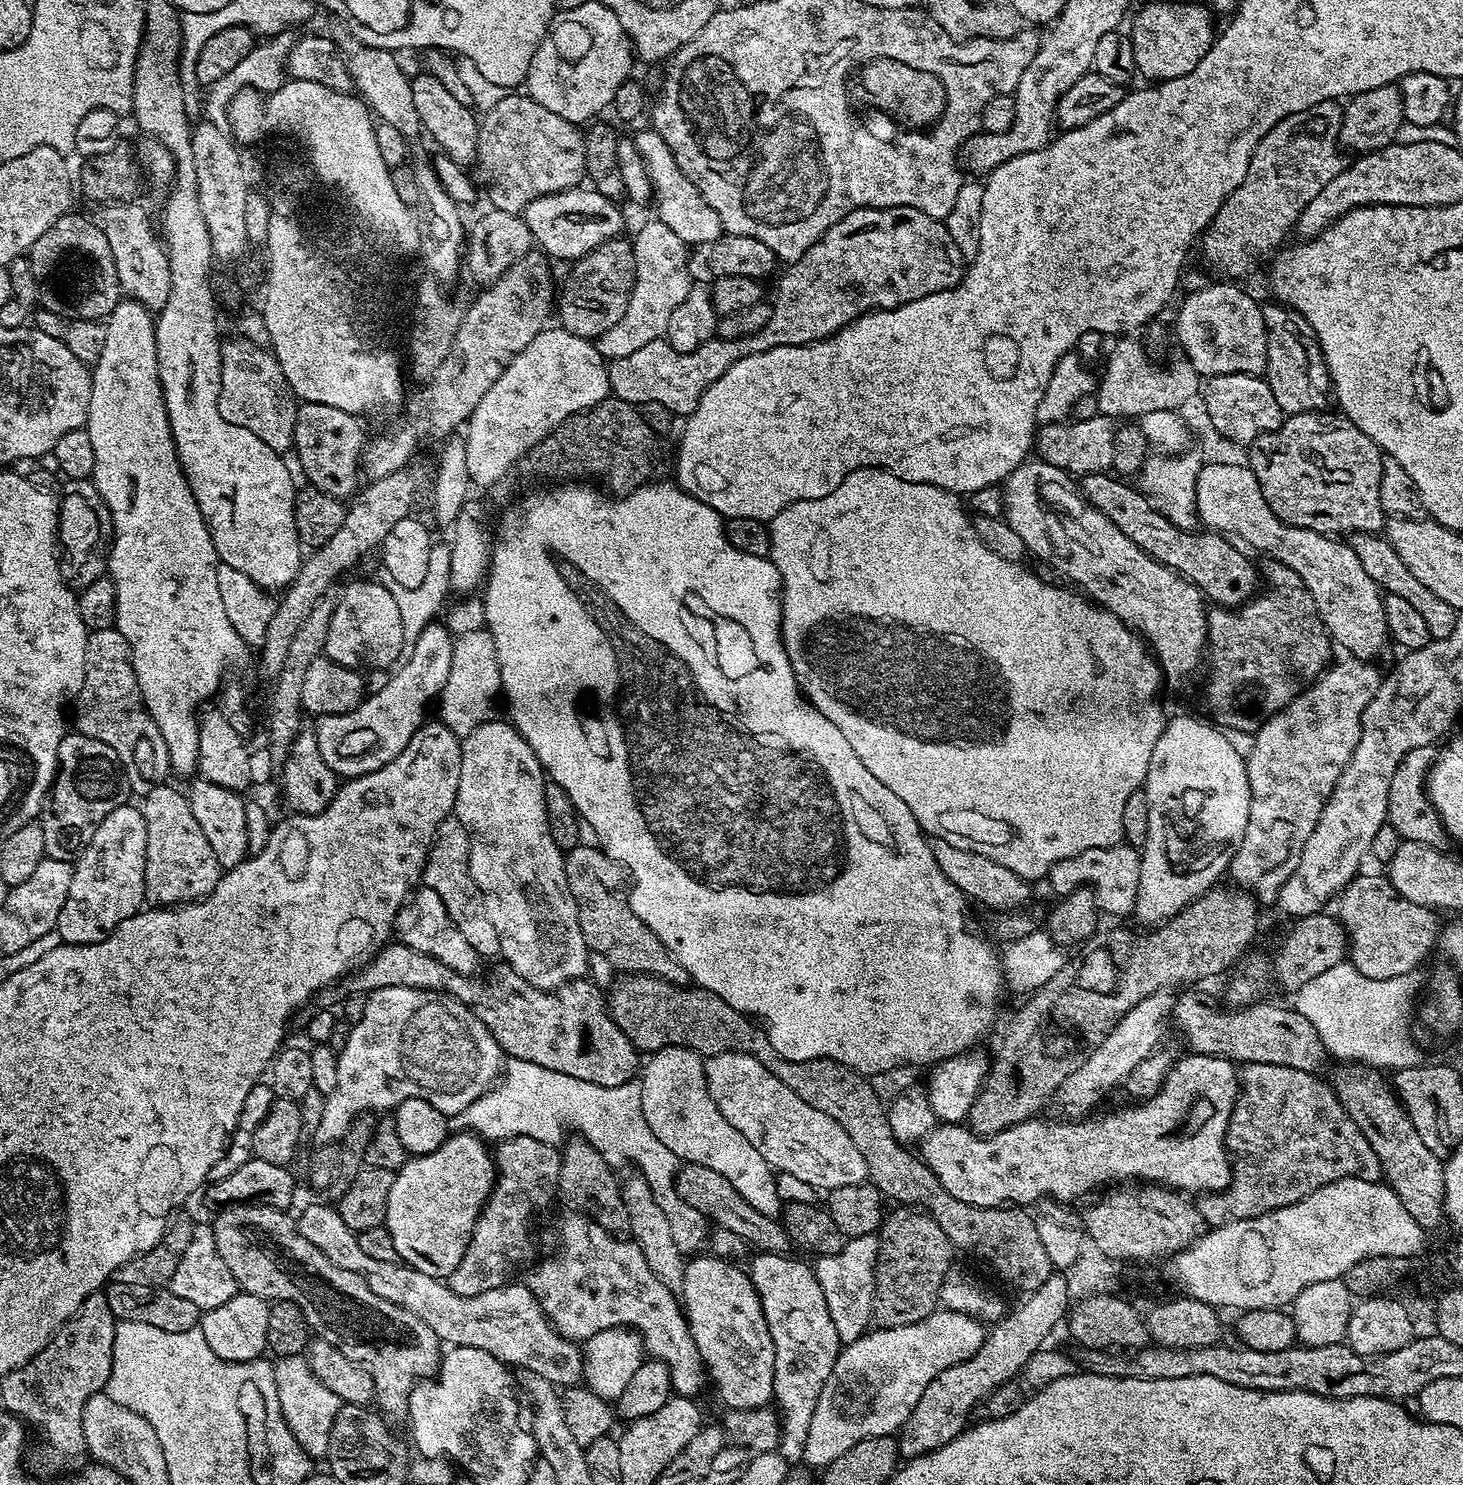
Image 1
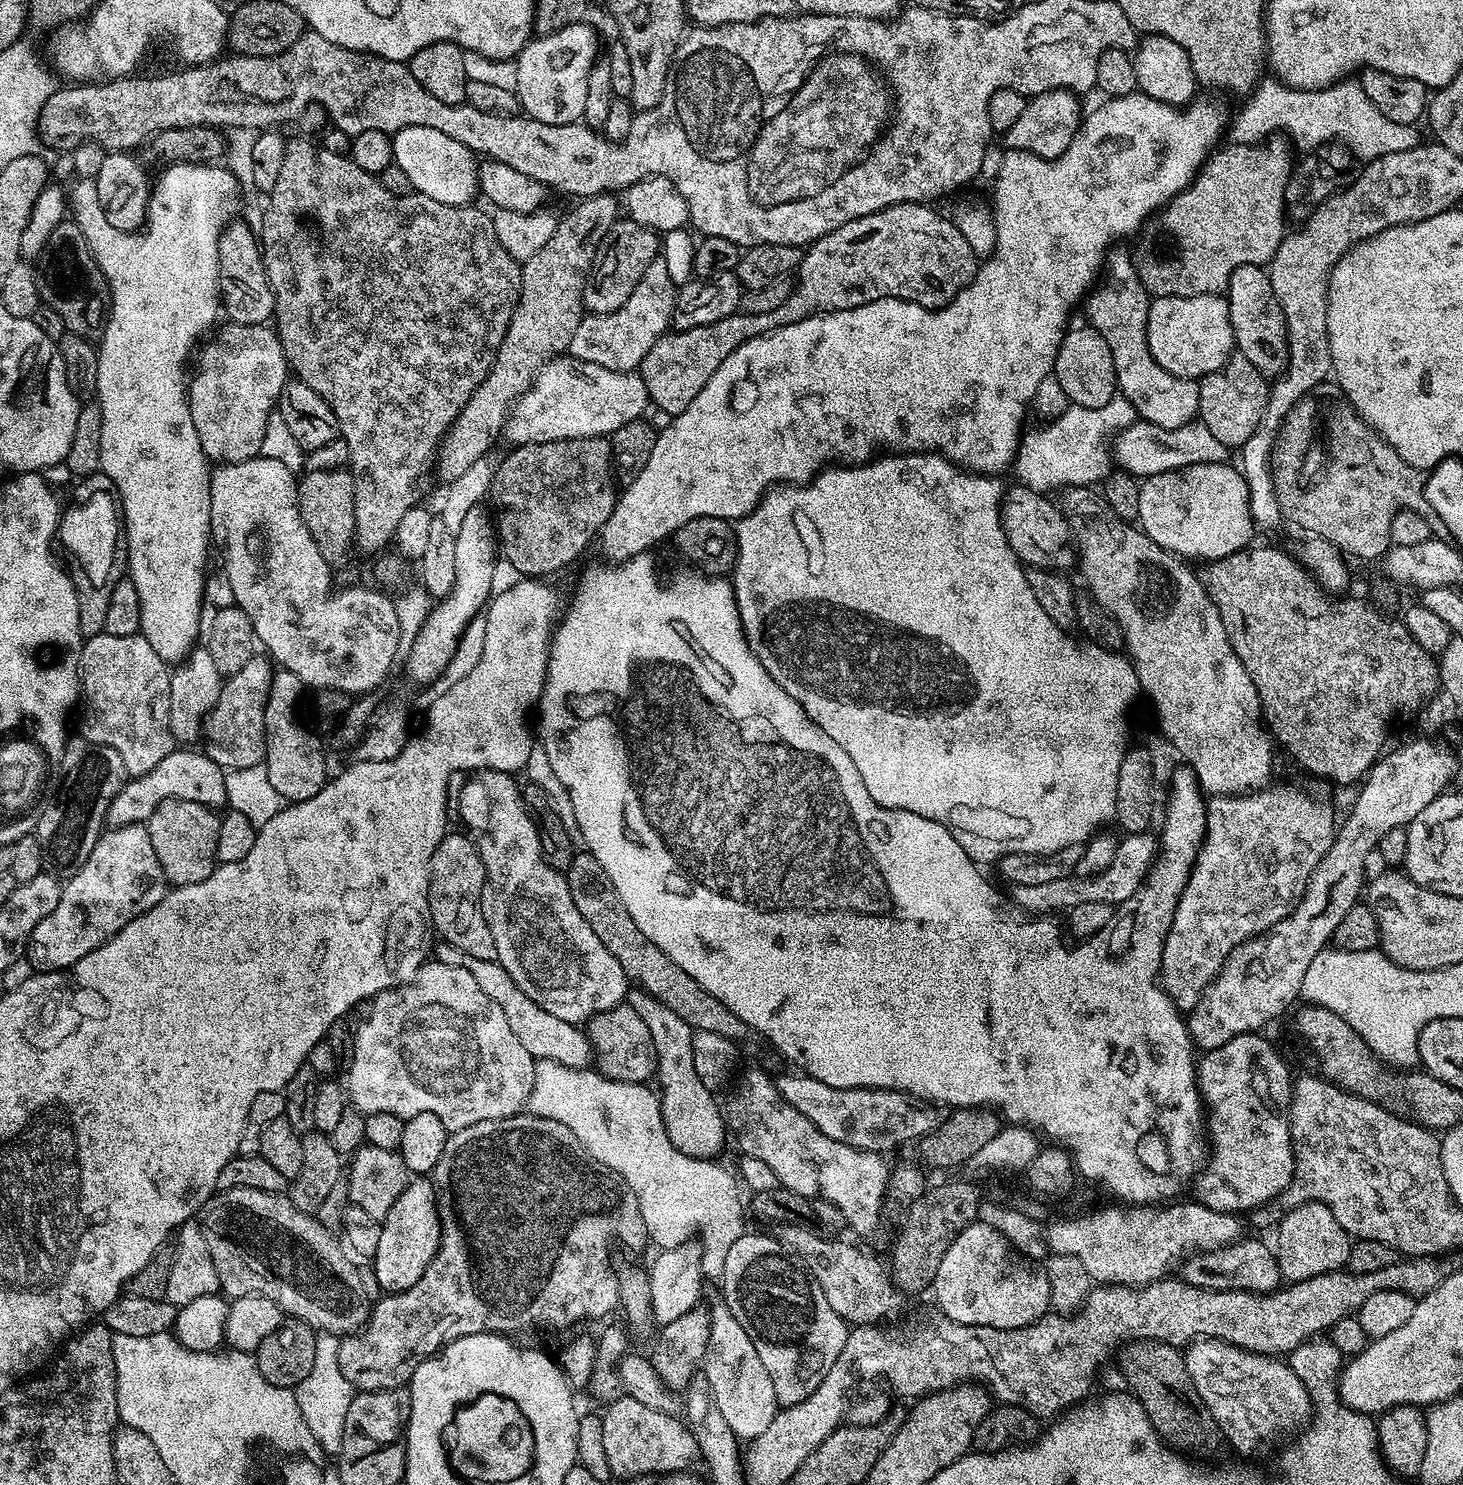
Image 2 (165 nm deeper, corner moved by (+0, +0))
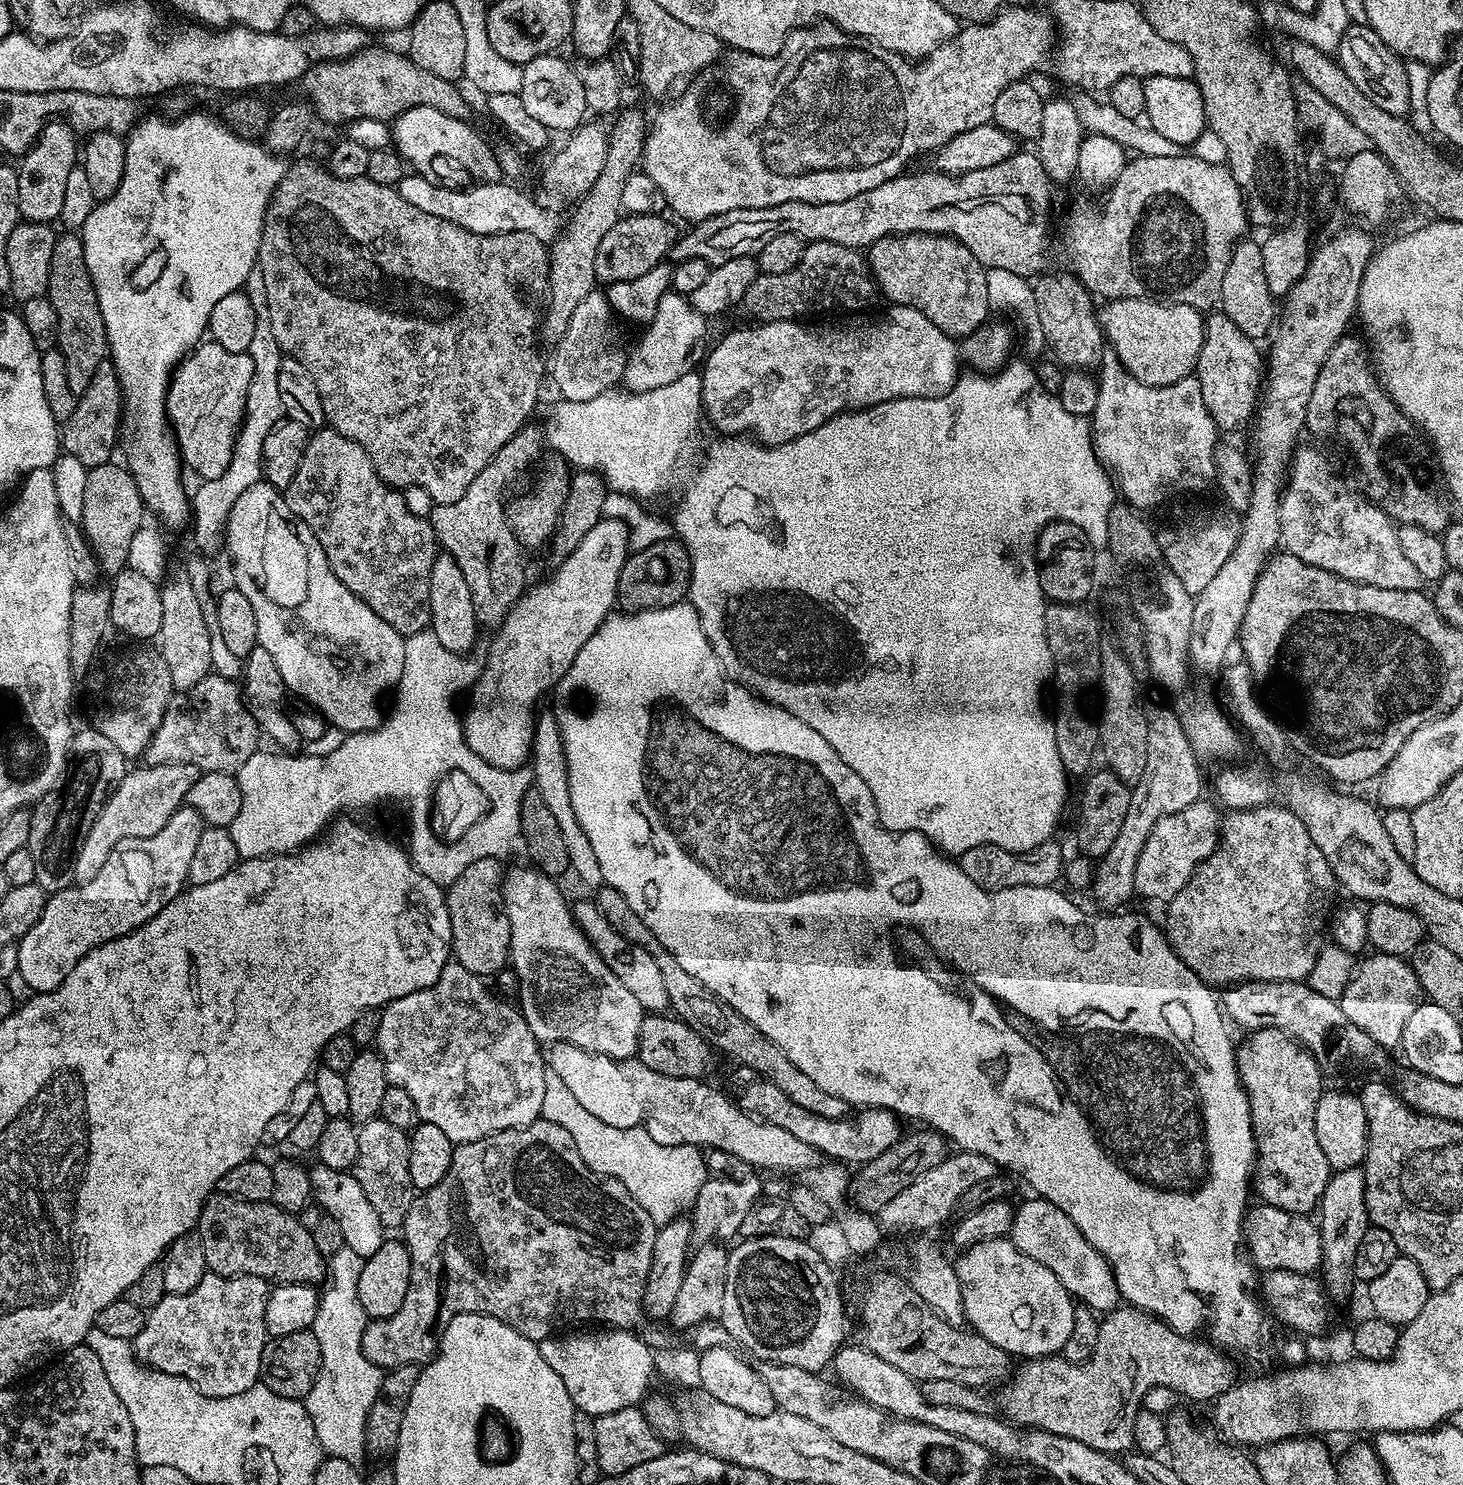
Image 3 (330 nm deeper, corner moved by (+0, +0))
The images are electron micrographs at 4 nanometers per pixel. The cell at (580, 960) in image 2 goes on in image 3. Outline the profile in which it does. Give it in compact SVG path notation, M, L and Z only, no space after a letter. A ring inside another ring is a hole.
M532 866L525 876L504 877L504 909L510 918L512 950L510 968L516 973L520 1001L518 1007L524 1013L524 1021L530 1026L536 1039L545 1045L573 1044L587 1052L597 1052L615 1060L631 1060L640 1047L640 1031L646 1015L643 1006L614 978L610 966L594 950L576 925L569 901L564 901L555 879L545 876L539 868Z

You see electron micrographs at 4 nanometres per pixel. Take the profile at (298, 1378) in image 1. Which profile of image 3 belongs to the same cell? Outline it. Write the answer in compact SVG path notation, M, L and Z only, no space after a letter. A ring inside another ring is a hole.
M346 1247L338 1250L338 1254L327 1261L326 1270L330 1280L332 1276L332 1282L322 1292L318 1314L310 1329L322 1346L322 1366L310 1394L302 1401L304 1409L310 1414L310 1422L314 1422L314 1434L318 1434L321 1449L329 1457L346 1459L357 1466L363 1465L364 1456L366 1457L366 1422L374 1402L380 1396L380 1387L385 1378L385 1373L374 1362L370 1362L363 1350L363 1334L370 1323L358 1296L358 1278L362 1278L364 1261L365 1257L354 1254L354 1250Z

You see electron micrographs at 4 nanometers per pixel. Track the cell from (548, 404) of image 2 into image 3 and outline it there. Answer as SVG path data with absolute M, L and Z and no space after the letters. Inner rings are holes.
M671 290L662 294L656 316L643 329L644 337L637 342L636 349L628 352L628 367L624 370L623 383L633 391L645 392L683 376L689 371L688 359L691 358L692 351L708 336L708 324L709 317L694 310L689 297Z

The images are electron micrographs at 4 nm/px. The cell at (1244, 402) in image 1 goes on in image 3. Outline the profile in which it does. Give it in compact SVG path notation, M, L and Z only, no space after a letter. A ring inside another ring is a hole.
M1223 310L1212 314L1204 321L1204 341L1194 378L1202 386L1206 410L1210 410L1217 429L1232 432L1247 420L1249 423L1258 411L1258 401L1262 396L1262 356L1260 360L1257 341L1242 334Z

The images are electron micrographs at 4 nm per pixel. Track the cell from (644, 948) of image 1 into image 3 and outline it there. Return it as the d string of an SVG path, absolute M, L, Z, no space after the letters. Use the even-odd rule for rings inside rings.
M604 886L596 893L596 905L600 907L602 914L606 914L610 923L626 938L645 948L654 958L654 962L658 962L658 970L662 970L662 978L666 978L666 994L671 1011L679 1019L685 1020L698 1034L702 1034L704 1040L708 1041L717 1053L725 1052L737 1060L737 1065L758 1070L758 1074L774 1082L778 1090L783 1090L794 1102L798 1102L798 1106L805 1107L812 1114L831 1120L842 1120L849 1115L850 1105L845 1100L837 1098L834 1094L826 1094L826 1090L822 1090L822 1086L816 1085L808 1075L802 1074L802 1070L798 1070L798 1066L794 1066L794 1062L790 1062L790 1058L786 1058L782 1049L770 1042L770 1038L766 1038L766 1034L762 1034L758 1026L754 1026L749 1020L742 1018L738 1010L729 1008L723 1000L719 1000L710 989L702 986L702 982L698 982L698 978L694 978L694 974L682 970L682 966L678 966L678 958L674 958L674 954L665 950L662 942L658 942L646 922L642 922L642 918L634 914L630 902L626 902L626 898L622 898L618 890Z

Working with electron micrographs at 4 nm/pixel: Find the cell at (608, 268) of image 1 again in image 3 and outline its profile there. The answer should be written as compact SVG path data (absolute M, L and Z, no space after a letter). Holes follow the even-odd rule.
M628 214L614 226L610 226L606 238L598 242L598 254L594 258L597 281L607 286L619 280L638 278L638 274L646 274L646 270L654 270L654 266L665 263L672 247L678 243L678 231L676 232L675 226L666 217L664 214Z

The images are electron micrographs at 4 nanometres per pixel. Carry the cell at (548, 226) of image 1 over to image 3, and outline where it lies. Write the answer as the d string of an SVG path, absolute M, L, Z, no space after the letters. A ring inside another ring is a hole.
M414 106L406 110L390 124L390 140L397 152L404 157L413 169L424 170L431 160L441 156L444 160L453 160L460 168L465 168L473 181L482 184L495 184L501 179L499 155L471 128L468 120L452 118L442 110L430 106Z

